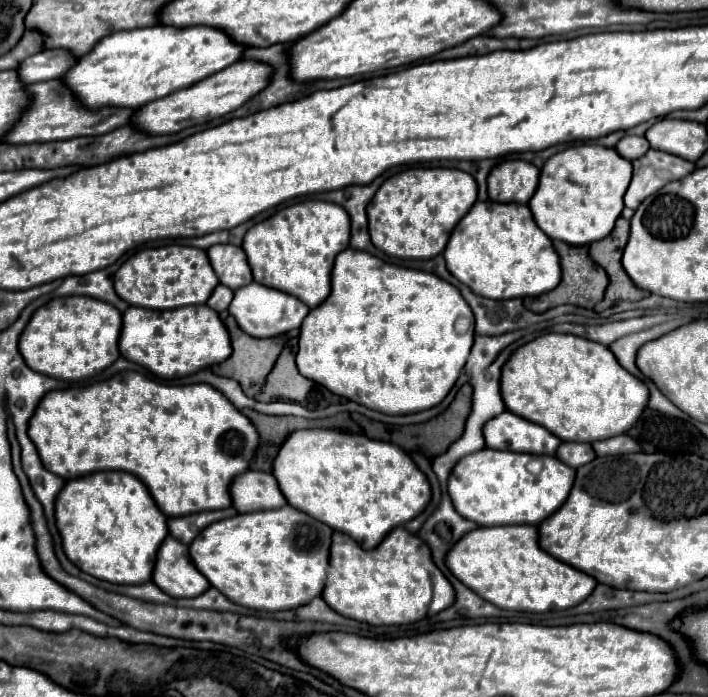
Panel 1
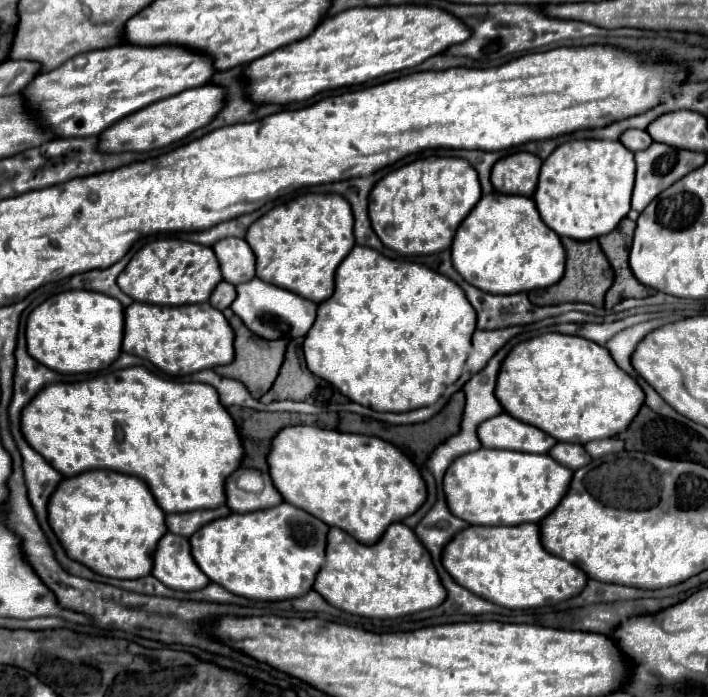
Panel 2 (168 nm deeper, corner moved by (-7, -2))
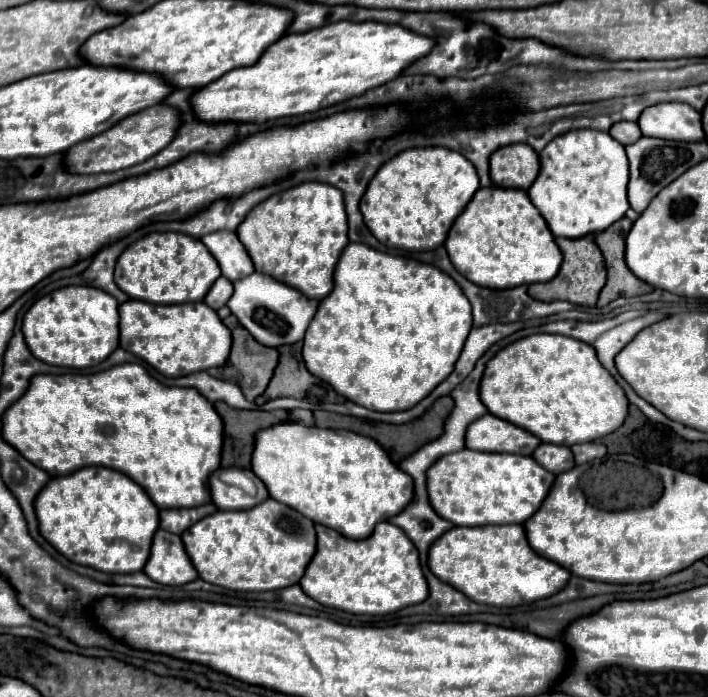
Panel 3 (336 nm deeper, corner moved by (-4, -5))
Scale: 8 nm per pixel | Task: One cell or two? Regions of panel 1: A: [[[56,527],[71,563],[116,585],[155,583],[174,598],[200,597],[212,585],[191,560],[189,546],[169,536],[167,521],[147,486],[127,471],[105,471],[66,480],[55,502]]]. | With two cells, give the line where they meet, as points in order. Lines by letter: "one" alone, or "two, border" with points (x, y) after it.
A: two, border (168, 536), (159, 545), (156, 553), (152, 569), (152, 580)

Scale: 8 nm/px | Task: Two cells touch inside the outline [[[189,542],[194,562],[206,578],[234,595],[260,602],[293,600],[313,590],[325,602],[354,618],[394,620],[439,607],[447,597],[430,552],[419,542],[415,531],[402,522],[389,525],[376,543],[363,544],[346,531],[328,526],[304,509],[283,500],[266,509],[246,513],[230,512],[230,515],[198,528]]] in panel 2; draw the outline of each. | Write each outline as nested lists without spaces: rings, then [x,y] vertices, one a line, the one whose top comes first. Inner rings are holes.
[[[282,503],[246,513],[233,513],[206,523],[189,538],[191,554],[199,570],[211,582],[225,587],[234,595],[266,601],[293,600],[312,590],[314,580],[325,560],[329,526],[294,504]]]
[[[395,522],[374,544],[359,543],[338,527],[329,526],[324,564],[312,590],[333,607],[354,618],[390,620],[439,607],[447,597],[430,552],[419,542],[415,531]]]

